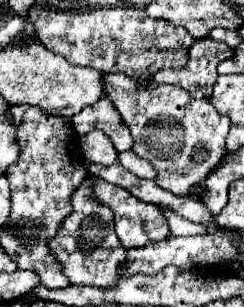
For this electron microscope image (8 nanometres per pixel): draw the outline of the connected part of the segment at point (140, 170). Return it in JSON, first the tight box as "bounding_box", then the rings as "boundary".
{"bounding_box":[118,151,156,179],"boundary":[[[132,151],[120,153],[118,159],[120,159],[120,163],[122,163],[128,171],[134,173],[134,175],[140,175],[140,177],[144,177],[144,179],[154,179],[154,177],[156,177],[154,167],[152,167],[146,159],[138,157],[138,155],[132,153]]]}

